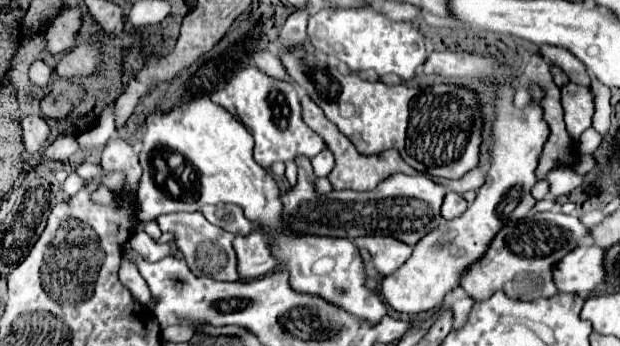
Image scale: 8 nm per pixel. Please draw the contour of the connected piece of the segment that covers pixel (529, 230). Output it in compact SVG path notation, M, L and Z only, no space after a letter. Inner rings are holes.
M560 211L548 213L528 213L524 219L506 223L496 237L490 241L486 253L472 263L460 277L460 285L472 299L488 299L494 291L504 291L506 295L528 301L534 297L556 295L556 285L552 283L552 265L556 265L576 241L588 235L586 227L570 215Z

